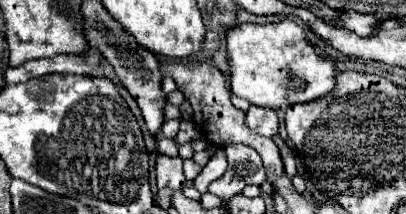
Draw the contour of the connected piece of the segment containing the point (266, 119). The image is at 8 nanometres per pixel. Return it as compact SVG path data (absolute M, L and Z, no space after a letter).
M250 106L246 112L246 126L260 136L274 136L278 134L278 116L272 108Z

